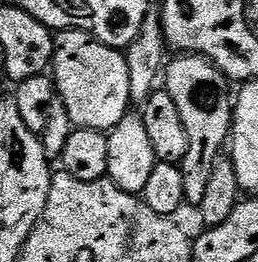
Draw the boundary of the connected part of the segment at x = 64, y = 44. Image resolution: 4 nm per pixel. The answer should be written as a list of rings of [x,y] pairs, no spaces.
[[[63,30],[55,36],[53,79],[57,96],[63,100],[75,128],[92,128],[106,134],[132,107],[124,53],[94,40],[88,32]]]

